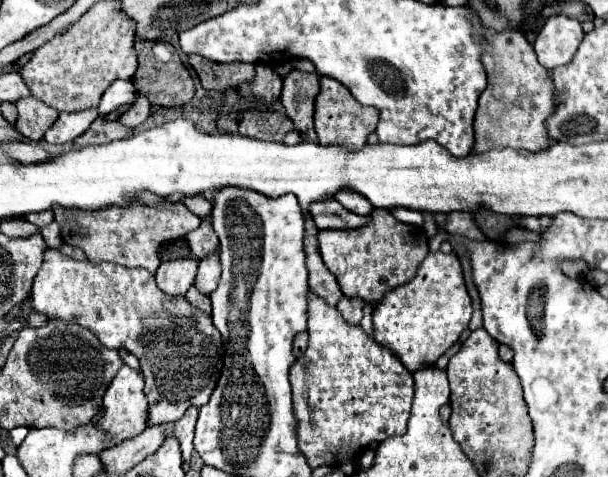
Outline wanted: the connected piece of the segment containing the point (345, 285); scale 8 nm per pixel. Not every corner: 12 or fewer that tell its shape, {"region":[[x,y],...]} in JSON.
{"region":[[373,210],[355,230],[321,230],[343,296],[377,304],[415,278],[423,228]]}

